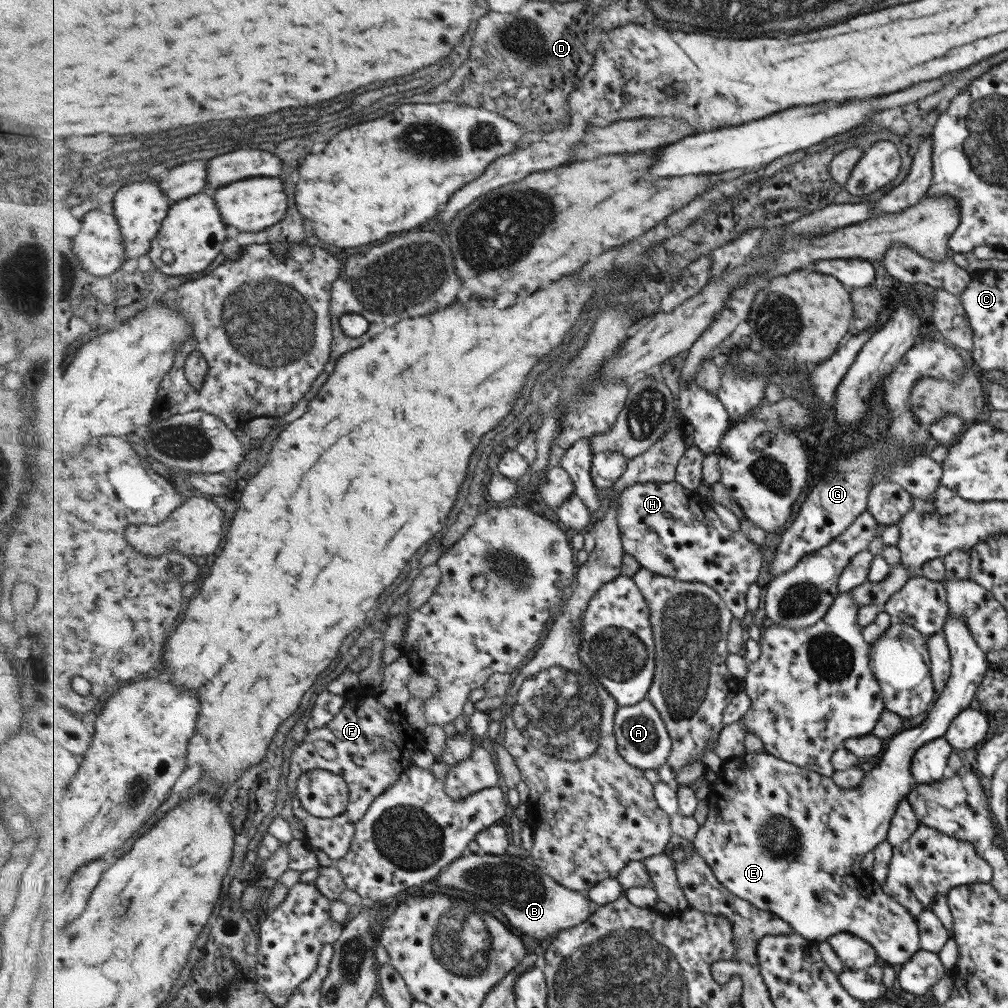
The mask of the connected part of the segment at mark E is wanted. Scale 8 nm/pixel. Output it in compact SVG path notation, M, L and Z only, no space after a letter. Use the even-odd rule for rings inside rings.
M947 616L946 620L947 622L943 624L941 631L945 638L945 643L950 656L950 675L945 686L939 692L938 698L933 702L933 707L927 712L926 718L918 725L909 729L903 729L896 735L893 735L883 754L881 754L880 763L874 768L871 768L869 772L863 774L861 782L856 787L840 789L831 777L821 776L813 769L801 768L799 765L791 764L786 760L781 760L771 753L760 752L759 754L749 754L745 752L745 754L739 757L724 761L723 769L719 772L719 778L713 782L713 786L718 792L729 794L733 799L709 800L711 809L709 810L707 821L699 829L697 836L693 840L693 844L700 852L700 855L707 861L707 864L713 869L719 882L722 882L731 892L733 892L733 894L739 896L739 898L749 901L753 906L756 906L761 910L767 910L776 914L779 918L788 922L801 936L807 937L814 943L825 941L827 938L830 938L830 936L838 934L838 932L848 932L853 936L857 936L861 940L867 941L867 944L870 944L871 948L874 948L877 958L881 958L885 964L891 966L893 964L902 965L914 954L914 952L917 952L917 950L920 949L918 945L918 928L916 927L917 921L906 911L904 906L901 906L896 900L887 896L872 876L868 876L861 870L861 860L863 860L863 855L866 852L872 852L875 846L886 840L886 832L890 823L890 818L893 816L894 808L901 799L906 798L906 794L911 789L911 784L913 783L911 778L911 755L921 747L922 744L942 737L946 728L949 726L951 719L955 718L955 715L957 715L958 712L968 708L968 704L973 700L977 687L984 676L984 672L987 670L987 666L990 665L989 662L985 660L984 652L975 644L973 638L971 638L967 626L963 624L963 619Z

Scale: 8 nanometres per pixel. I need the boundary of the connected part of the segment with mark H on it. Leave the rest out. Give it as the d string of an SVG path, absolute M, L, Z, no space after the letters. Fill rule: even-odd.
M676 480L673 482L644 482L637 483L625 488L619 496L619 529L621 529L621 537L625 551L635 558L640 564L640 567L650 569L651 572L658 573L661 576L668 576L675 580L687 581L687 582L704 582L705 584L711 585L726 601L727 606L732 610L734 616L737 617L741 622L743 616L751 615L747 612L747 592L751 588L751 584L757 583L759 576L761 576L761 564L763 564L763 552L761 552L761 546L751 542L743 532L733 532L731 528L725 526L725 522L721 522L721 518L715 514L715 510L711 508L710 502L708 502L704 496L699 495L695 490L690 490L682 487Z

